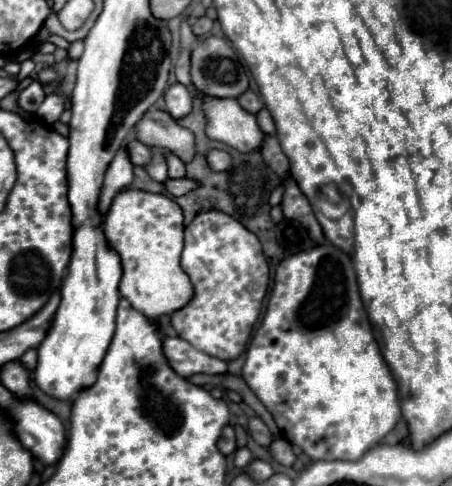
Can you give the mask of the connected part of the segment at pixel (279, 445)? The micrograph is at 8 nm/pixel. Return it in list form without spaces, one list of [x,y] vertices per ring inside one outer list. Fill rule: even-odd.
[[[276,437],[276,439],[268,445],[268,451],[270,451],[270,455],[272,455],[280,465],[290,467],[290,465],[294,463],[292,447],[290,447],[288,441],[284,441],[284,437]]]

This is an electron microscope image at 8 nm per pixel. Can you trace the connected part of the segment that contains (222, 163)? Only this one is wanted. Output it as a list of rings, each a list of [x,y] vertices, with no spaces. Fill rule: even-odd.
[[[210,149],[204,157],[206,157],[206,163],[212,171],[224,171],[232,163],[230,155],[226,151],[220,151],[220,149]]]

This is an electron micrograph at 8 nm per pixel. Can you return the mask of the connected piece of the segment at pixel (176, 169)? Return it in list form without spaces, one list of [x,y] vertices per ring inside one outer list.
[[[166,153],[166,161],[168,161],[168,177],[172,177],[172,179],[186,177],[186,165],[180,159],[176,159],[174,155]]]

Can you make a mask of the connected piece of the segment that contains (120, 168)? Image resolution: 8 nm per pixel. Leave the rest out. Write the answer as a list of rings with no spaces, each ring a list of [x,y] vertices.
[[[122,147],[116,157],[112,159],[112,163],[108,165],[106,169],[106,175],[104,175],[104,185],[102,185],[102,191],[100,191],[100,199],[98,199],[98,211],[100,211],[100,217],[104,219],[106,217],[106,211],[112,203],[112,199],[116,197],[118,191],[122,191],[124,187],[128,187],[134,179],[134,173],[132,173],[132,163],[128,161],[128,153],[126,153],[126,147]]]

